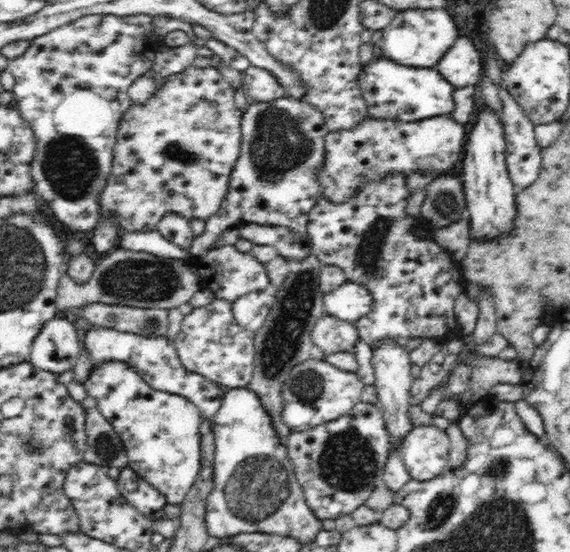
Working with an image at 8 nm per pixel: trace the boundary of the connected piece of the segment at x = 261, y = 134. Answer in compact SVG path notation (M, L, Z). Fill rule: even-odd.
M290 96L274 99L270 102L251 103L241 118L241 151L240 159L236 160L232 170L226 197L216 215L205 221L204 231L195 236L189 253L192 256L201 256L212 250L212 245L219 241L226 229L234 225L257 223L258 225L282 225L300 236L307 235L307 221L309 211L314 207L318 198L322 196L318 171L324 165L326 150L324 137L328 128L323 117L316 108L302 99Z

